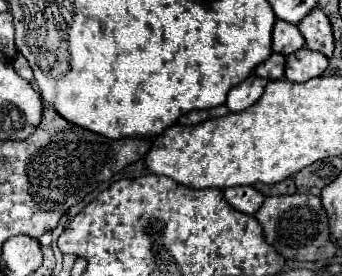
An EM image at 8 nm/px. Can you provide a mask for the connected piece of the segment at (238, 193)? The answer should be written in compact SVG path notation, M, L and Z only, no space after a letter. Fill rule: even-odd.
M232 186L224 190L224 198L230 206L244 214L256 214L256 210L262 206L264 196L252 188L252 186Z

